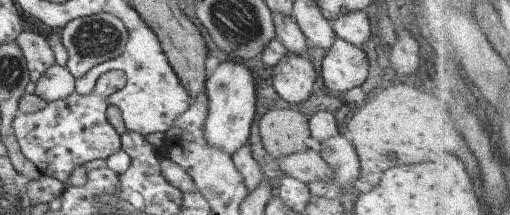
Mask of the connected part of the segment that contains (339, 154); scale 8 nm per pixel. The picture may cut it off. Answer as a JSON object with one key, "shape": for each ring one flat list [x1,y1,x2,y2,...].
{"shape":[[336,134,321,141,320,153,334,170,334,178,327,182,309,183,307,187,312,197,338,199,360,176,360,163,355,147,347,136]]}

